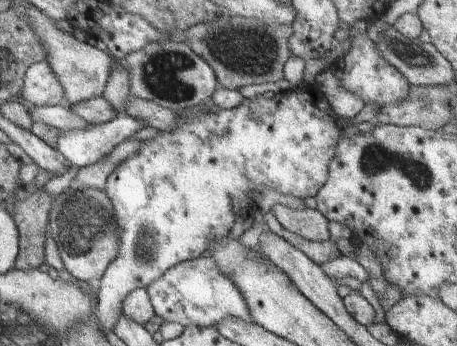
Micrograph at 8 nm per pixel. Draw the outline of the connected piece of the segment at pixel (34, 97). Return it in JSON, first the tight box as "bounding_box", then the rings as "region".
{"bounding_box":[22,61,65,106],"region":[[[48,61],[33,63],[25,73],[22,97],[33,106],[56,106],[65,103],[65,89]]]}

